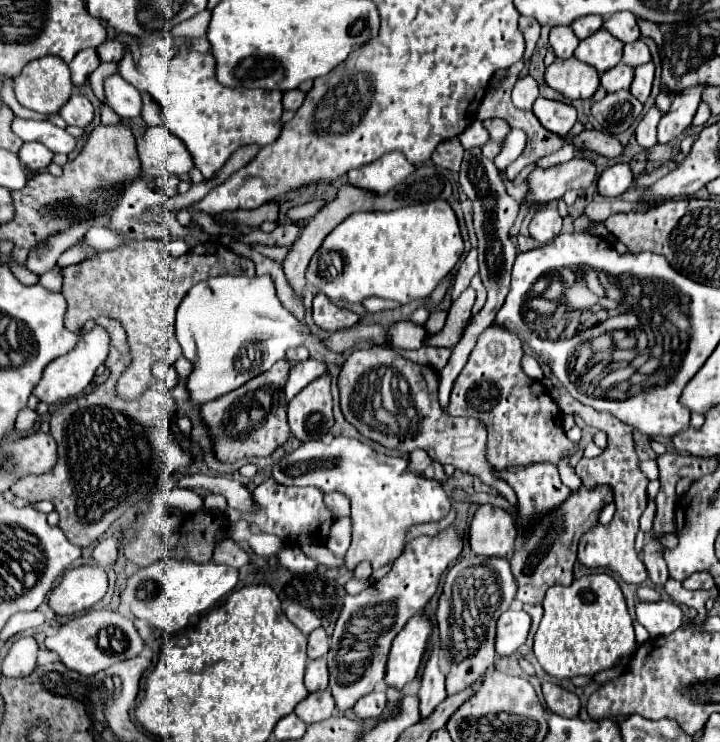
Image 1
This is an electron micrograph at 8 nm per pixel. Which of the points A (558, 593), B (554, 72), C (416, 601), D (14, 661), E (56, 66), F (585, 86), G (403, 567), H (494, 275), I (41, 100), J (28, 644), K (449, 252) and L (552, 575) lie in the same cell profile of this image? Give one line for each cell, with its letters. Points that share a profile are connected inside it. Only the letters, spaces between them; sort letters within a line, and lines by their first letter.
A
B F
C G
D J
E I
H
K
L

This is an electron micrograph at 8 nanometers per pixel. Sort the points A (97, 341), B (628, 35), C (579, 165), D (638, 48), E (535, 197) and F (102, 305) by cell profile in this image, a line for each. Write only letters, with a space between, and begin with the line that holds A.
A
B
C E
D
F

